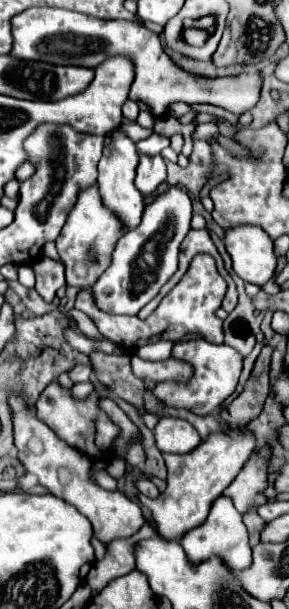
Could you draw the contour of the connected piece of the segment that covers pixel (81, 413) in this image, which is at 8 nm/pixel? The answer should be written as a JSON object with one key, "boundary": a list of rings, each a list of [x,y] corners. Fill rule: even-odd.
{"boundary":[[[54,383],[42,391],[42,395],[36,403],[36,409],[38,409],[38,413],[36,413],[38,419],[42,419],[68,445],[80,447],[94,461],[110,457],[110,443],[118,435],[118,427],[112,421],[108,421],[108,417],[98,409],[96,391],[86,401],[76,401],[70,397],[70,391],[64,391],[58,383]]]}

